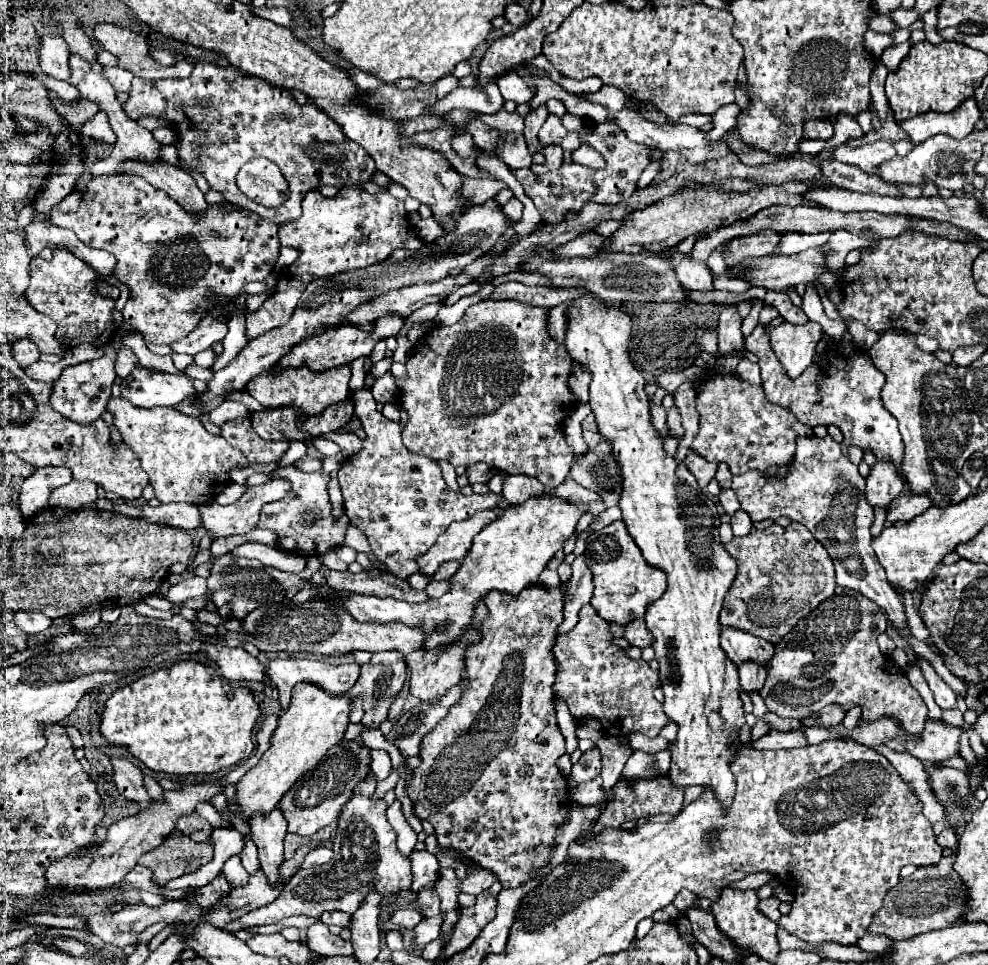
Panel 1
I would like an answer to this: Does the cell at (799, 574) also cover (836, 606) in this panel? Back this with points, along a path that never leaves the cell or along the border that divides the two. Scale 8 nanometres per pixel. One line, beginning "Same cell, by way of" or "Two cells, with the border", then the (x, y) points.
Two cells, with the border (787, 636), (793, 632), (793, 629), (801, 619), (808, 617), (809, 613), (817, 610), (817, 607), (822, 602), (830, 599), (838, 586)

